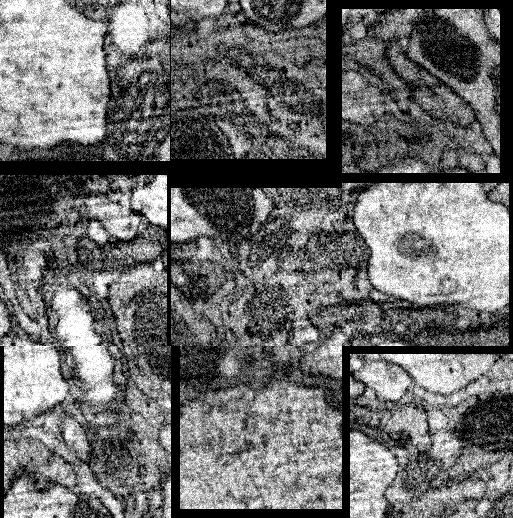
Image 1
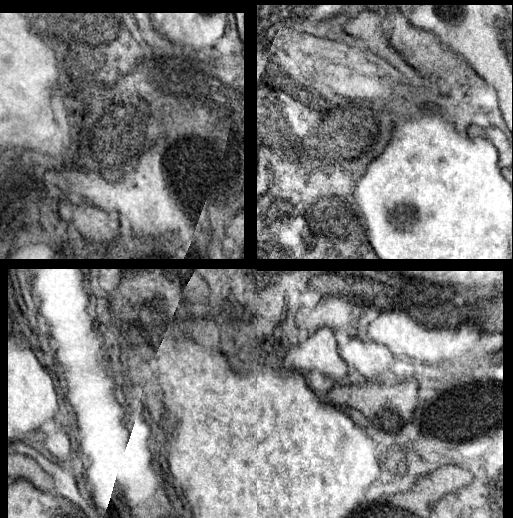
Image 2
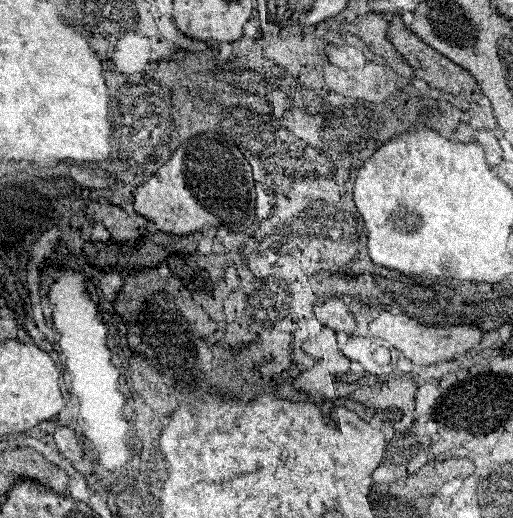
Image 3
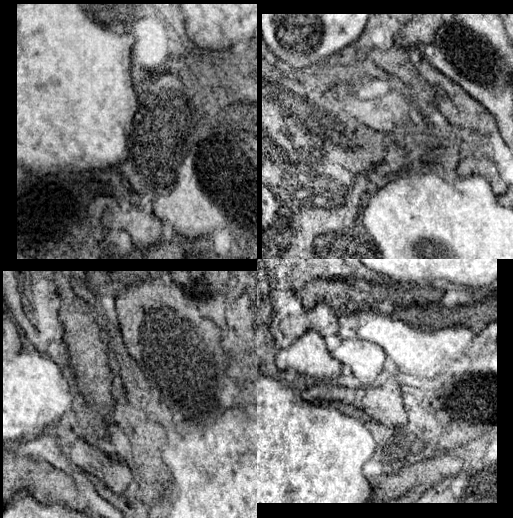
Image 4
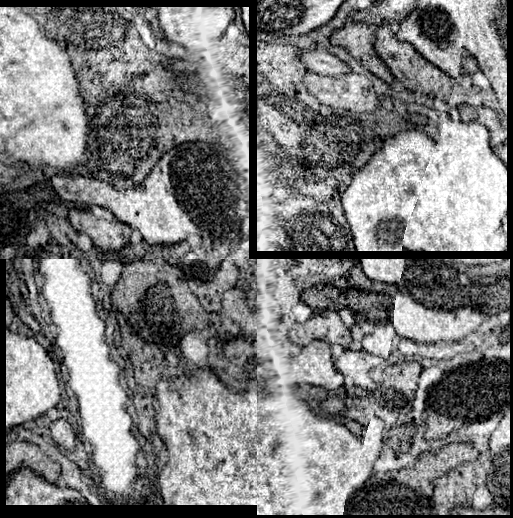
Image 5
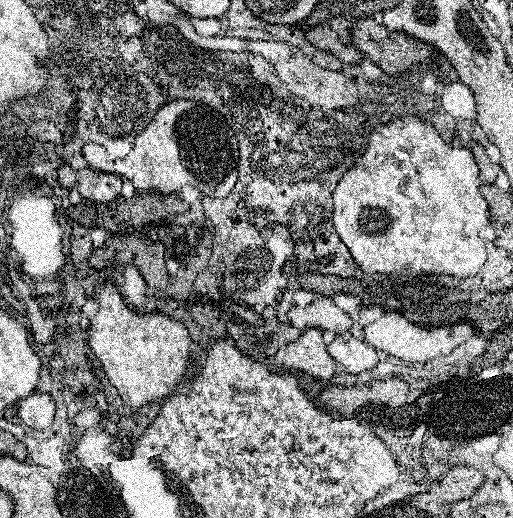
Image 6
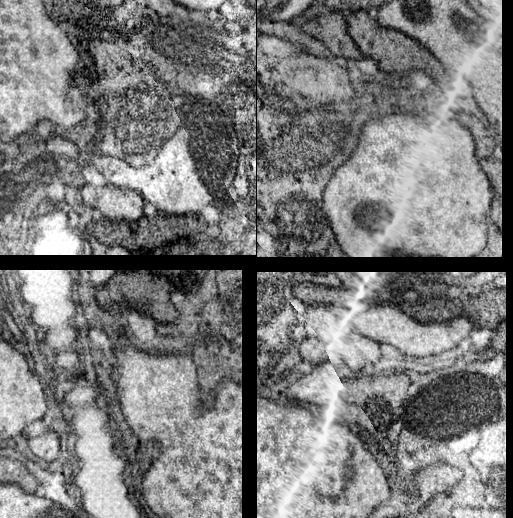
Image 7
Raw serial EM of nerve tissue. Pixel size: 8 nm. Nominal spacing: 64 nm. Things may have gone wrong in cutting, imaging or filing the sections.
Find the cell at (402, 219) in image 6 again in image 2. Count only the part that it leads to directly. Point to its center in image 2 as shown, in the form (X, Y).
(434, 202)

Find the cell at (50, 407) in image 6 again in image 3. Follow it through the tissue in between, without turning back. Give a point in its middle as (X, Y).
(65, 440)

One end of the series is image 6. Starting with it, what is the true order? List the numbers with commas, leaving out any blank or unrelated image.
6, 7, 2, 5, 3, 1, 4

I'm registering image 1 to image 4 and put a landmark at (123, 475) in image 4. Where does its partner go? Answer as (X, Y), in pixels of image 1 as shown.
(124, 462)

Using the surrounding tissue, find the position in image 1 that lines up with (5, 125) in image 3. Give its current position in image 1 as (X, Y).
(0, 100)

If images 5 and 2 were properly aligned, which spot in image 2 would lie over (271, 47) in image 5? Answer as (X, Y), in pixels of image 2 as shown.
(288, 37)

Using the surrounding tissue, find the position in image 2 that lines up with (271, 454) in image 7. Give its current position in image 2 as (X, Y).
(268, 419)

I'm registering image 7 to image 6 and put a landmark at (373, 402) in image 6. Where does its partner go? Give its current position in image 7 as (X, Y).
(374, 393)

